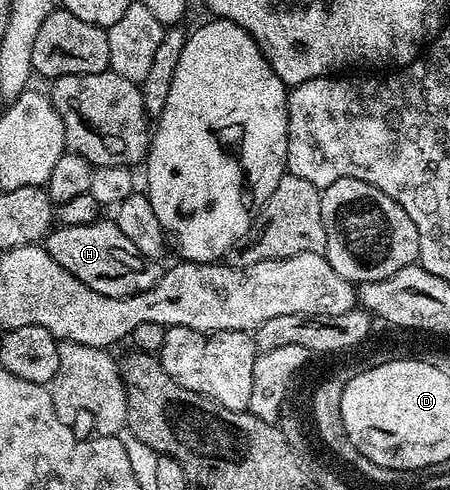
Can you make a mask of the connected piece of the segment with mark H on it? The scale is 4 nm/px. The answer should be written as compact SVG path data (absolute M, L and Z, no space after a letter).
M99 219L83 225L58 225L44 238L44 247L64 271L76 275L80 283L109 297L131 297L156 287L164 269L155 258L140 255L113 219Z

